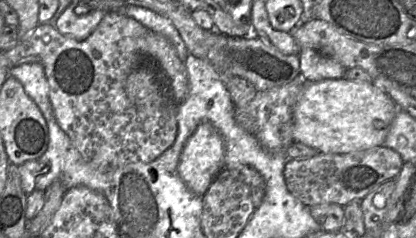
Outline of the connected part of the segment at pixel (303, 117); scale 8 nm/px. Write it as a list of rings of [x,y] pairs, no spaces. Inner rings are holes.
[[[346,77],[307,82],[294,110],[293,139],[294,142],[309,145],[320,153],[332,154],[345,154],[382,146],[389,126],[399,110],[392,98],[373,83],[353,81]]]

